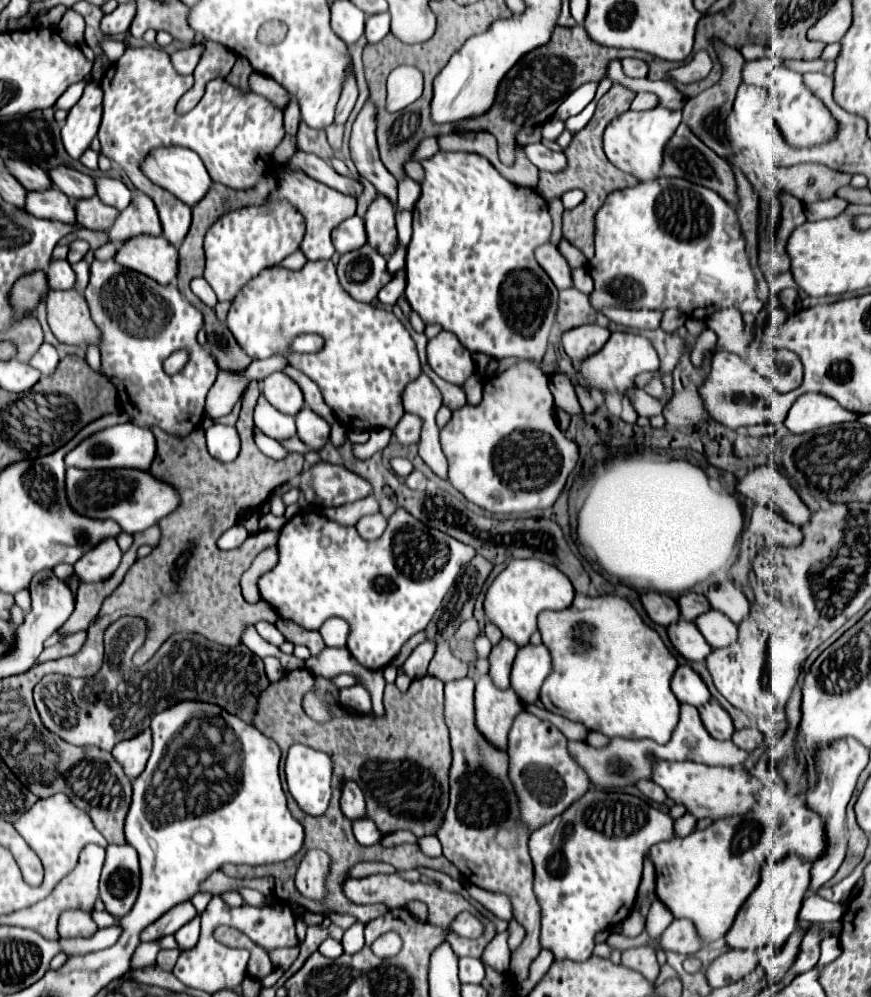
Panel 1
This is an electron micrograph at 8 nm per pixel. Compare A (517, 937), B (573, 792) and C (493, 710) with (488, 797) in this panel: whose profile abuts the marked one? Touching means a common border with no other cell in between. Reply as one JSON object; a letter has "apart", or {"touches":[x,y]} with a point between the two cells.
{"A":{"touches":[523,938]},"B":{"touches":[515,792]},"C":{"touches":[476,725]}}

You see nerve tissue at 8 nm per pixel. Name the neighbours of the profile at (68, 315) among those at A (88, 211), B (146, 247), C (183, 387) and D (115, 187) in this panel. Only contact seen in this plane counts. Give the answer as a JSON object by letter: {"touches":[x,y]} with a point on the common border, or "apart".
{"A":"apart","B":"apart","C":{"touches":[93,319]},"D":"apart"}

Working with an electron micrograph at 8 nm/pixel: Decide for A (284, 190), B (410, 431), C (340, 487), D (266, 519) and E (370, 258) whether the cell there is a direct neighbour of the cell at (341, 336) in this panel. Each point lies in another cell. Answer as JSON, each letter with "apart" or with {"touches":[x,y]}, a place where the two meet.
{"A":{"touches":[319,259]},"B":{"touches":[398,421]},"C":"apart","D":"apart","E":{"touches":[347,291]}}

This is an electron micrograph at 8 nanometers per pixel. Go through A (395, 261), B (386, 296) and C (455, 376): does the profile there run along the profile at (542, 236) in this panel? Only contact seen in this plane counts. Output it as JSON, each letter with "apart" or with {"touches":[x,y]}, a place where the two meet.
{"A":{"touches":[405,258]},"B":{"touches":[405,281]},"C":{"touches":[458,339]}}

